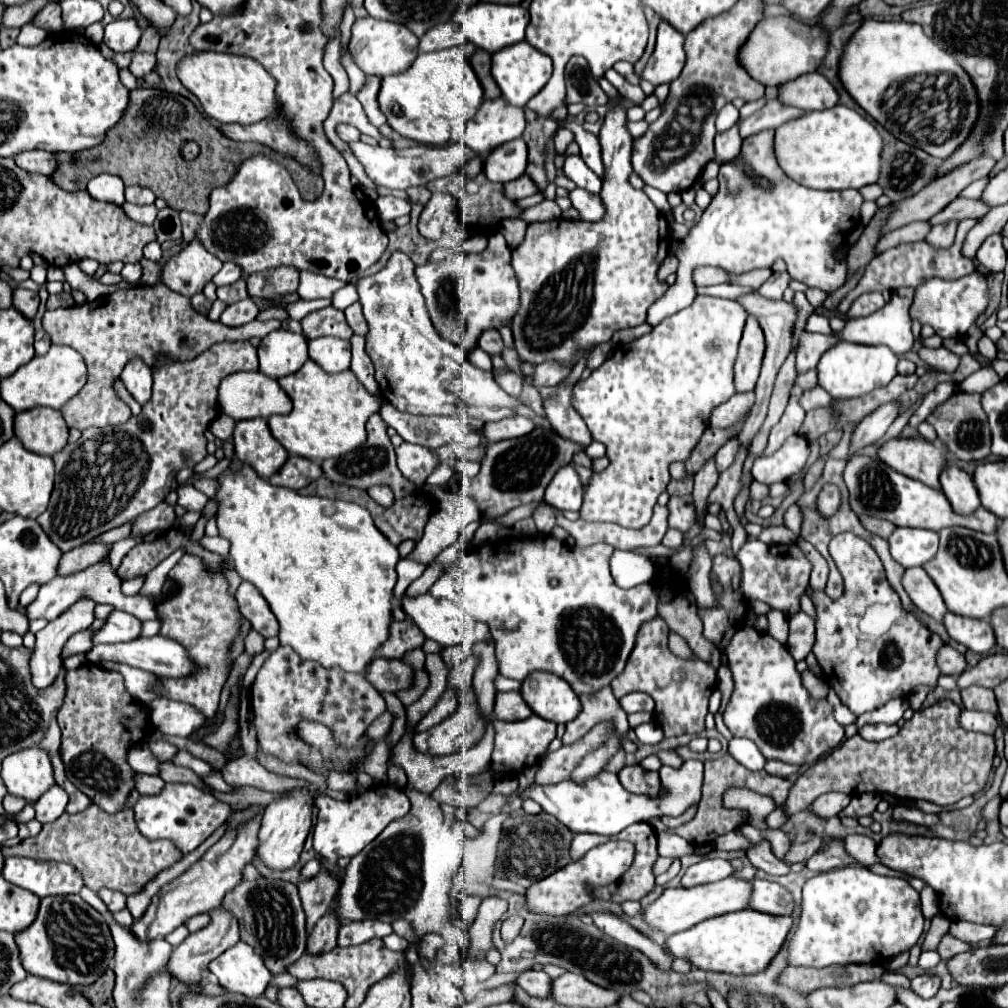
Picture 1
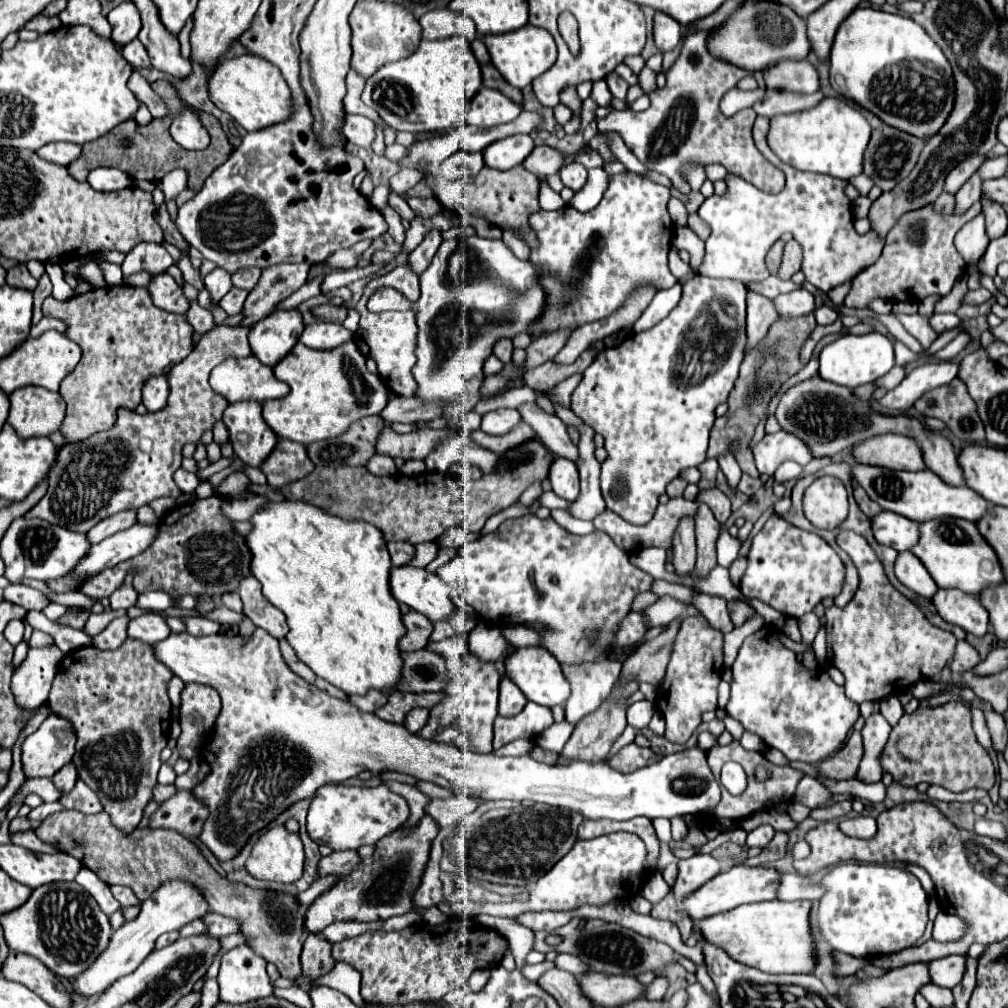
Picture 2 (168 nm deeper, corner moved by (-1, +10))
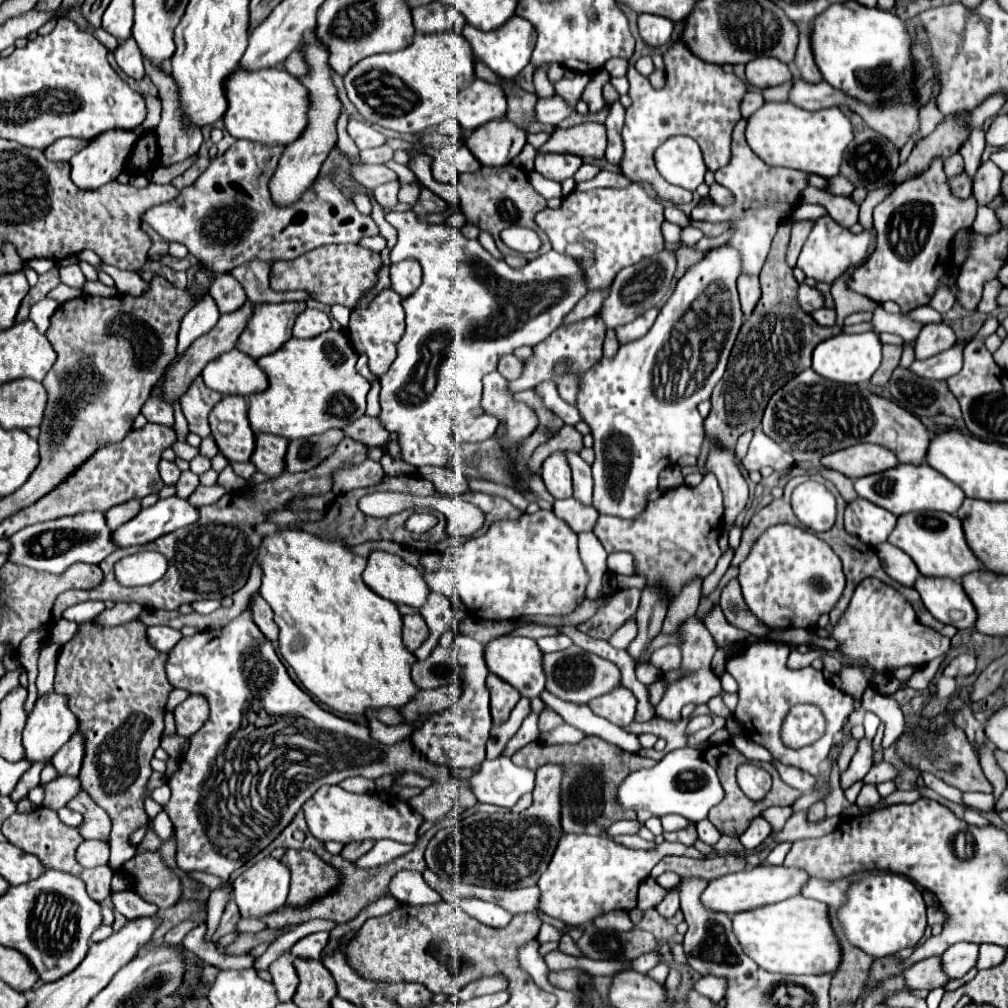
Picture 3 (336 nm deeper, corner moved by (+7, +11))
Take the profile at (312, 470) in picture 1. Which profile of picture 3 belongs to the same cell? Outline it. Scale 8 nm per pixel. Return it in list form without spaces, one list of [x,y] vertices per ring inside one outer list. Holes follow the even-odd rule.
[[[255,436],[255,450],[251,454],[251,462],[257,466],[259,472],[275,478],[283,474],[283,454],[287,452],[287,440],[283,436]]]

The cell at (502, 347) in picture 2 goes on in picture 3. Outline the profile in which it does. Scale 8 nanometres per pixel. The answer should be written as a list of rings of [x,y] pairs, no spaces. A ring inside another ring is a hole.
[[[513,354],[503,356],[503,360],[499,360],[499,374],[503,374],[507,380],[517,380],[521,372],[523,372],[523,362],[517,360]]]

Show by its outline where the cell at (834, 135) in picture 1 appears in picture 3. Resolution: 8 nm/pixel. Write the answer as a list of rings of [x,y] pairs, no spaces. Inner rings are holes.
[[[765,102],[753,116],[747,118],[747,144],[769,166],[785,166],[833,178],[839,174],[839,164],[853,128],[841,110],[807,112],[791,102]]]

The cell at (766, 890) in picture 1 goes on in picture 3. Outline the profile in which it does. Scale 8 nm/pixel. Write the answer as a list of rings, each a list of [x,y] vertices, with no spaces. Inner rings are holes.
[[[811,878],[809,884],[803,888],[805,898],[815,898],[819,902],[825,902],[833,910],[839,908],[841,904],[847,902],[847,890],[851,886],[851,880],[821,880],[821,878]]]

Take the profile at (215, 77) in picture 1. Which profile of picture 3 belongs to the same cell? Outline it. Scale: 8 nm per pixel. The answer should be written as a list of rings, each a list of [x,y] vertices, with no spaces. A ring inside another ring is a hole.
[[[239,68],[227,78],[225,88],[229,108],[223,116],[223,122],[233,138],[259,142],[265,146],[289,146],[303,134],[307,126],[307,112],[311,108],[309,92],[301,80],[293,78],[285,70],[269,68],[259,72],[245,72]]]

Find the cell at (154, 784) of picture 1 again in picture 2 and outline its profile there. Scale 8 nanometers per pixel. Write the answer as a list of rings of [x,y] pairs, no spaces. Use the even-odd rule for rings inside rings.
[[[157,783],[157,785],[153,787],[153,799],[155,799],[157,803],[169,799],[173,793],[175,793],[175,785],[161,785],[161,783]]]

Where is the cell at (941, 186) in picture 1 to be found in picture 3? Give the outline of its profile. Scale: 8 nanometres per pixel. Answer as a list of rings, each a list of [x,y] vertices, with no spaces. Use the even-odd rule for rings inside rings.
[[[959,154],[949,156],[949,158],[945,160],[945,172],[947,172],[949,178],[961,174],[961,172],[963,172],[963,156],[959,156]]]

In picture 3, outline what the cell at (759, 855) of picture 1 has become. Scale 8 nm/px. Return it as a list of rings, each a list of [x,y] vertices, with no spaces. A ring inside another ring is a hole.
[[[755,818],[753,822],[751,822],[751,826],[747,828],[747,832],[739,838],[741,840],[741,844],[747,848],[747,850],[753,850],[753,848],[757,848],[759,844],[763,844],[765,842],[765,838],[771,834],[771,824],[765,820],[765,818]]]

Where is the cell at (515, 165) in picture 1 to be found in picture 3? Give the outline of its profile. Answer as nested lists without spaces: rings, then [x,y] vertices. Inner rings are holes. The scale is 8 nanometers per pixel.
[[[491,120],[491,124],[483,124],[471,132],[471,136],[467,138],[467,148],[483,166],[503,166],[509,164],[521,152],[527,142],[525,136],[527,132],[523,132],[523,128],[511,124],[509,120]]]

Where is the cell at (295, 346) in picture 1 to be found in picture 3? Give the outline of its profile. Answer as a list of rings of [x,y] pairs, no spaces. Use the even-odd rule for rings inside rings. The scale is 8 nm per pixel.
[[[305,300],[281,304],[255,304],[253,314],[237,340],[237,350],[255,360],[279,350],[291,338],[293,322],[303,312]]]

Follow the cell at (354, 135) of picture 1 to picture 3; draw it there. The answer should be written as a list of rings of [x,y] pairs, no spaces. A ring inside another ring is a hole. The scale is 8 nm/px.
[[[355,118],[349,120],[347,132],[349,132],[349,136],[355,140],[355,144],[357,144],[359,150],[361,150],[361,148],[377,148],[377,146],[387,144],[387,136],[385,136],[383,132],[379,132],[379,130],[371,128],[369,124],[359,122],[359,120],[355,120]]]

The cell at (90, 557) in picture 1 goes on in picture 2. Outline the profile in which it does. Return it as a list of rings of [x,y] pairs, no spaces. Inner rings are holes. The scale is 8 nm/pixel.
[[[123,511],[123,513],[117,513],[117,515],[111,515],[107,519],[103,519],[101,523],[97,523],[89,533],[87,533],[87,539],[89,543],[101,543],[103,539],[127,529],[135,525],[135,511]]]

